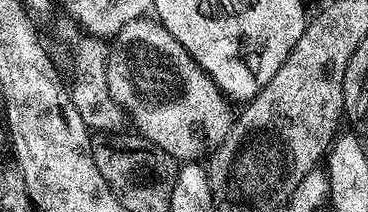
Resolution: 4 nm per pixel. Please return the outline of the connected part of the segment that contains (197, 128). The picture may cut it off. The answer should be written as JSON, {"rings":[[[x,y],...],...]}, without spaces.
{"rings":[[[149,16],[138,17],[132,23],[120,27],[120,31],[114,34],[112,40],[109,42],[109,46],[110,53],[104,59],[108,91],[112,95],[114,102],[116,102],[116,104],[122,109],[123,114],[125,114],[129,120],[130,117],[134,120],[135,127],[139,129],[137,132],[141,134],[149,144],[160,147],[164,151],[168,151],[168,155],[172,155],[174,160],[179,163],[197,162],[199,159],[205,158],[207,155],[213,153],[214,150],[222,144],[222,140],[228,135],[228,131],[232,124],[232,112],[230,113],[231,102],[228,100],[227,94],[219,88],[217,82],[215,82],[213,78],[211,78],[209,74],[207,74],[205,70],[194,61],[194,57],[188,53],[185,47],[182,46],[182,44],[179,43],[179,41],[176,40],[164,26],[162,26],[161,21],[151,19]]]}

